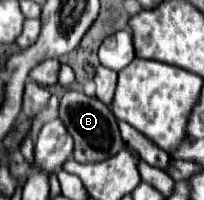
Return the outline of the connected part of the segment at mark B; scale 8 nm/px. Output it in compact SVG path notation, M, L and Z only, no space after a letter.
M66 91L66 95L60 99L60 119L64 121L68 133L74 137L74 159L78 163L104 161L108 157L114 157L124 147L116 117L96 97L88 97L80 91Z

